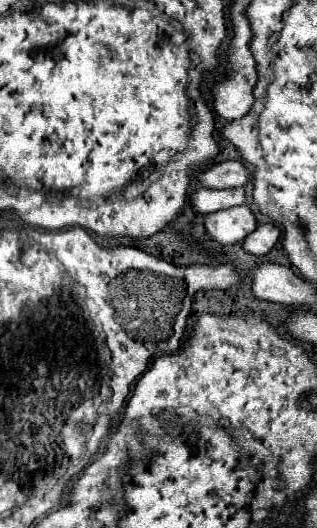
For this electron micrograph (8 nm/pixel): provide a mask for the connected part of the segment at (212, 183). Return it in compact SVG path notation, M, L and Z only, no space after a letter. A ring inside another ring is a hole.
M220 162L200 172L198 180L206 188L236 188L250 180L250 170L242 162Z

